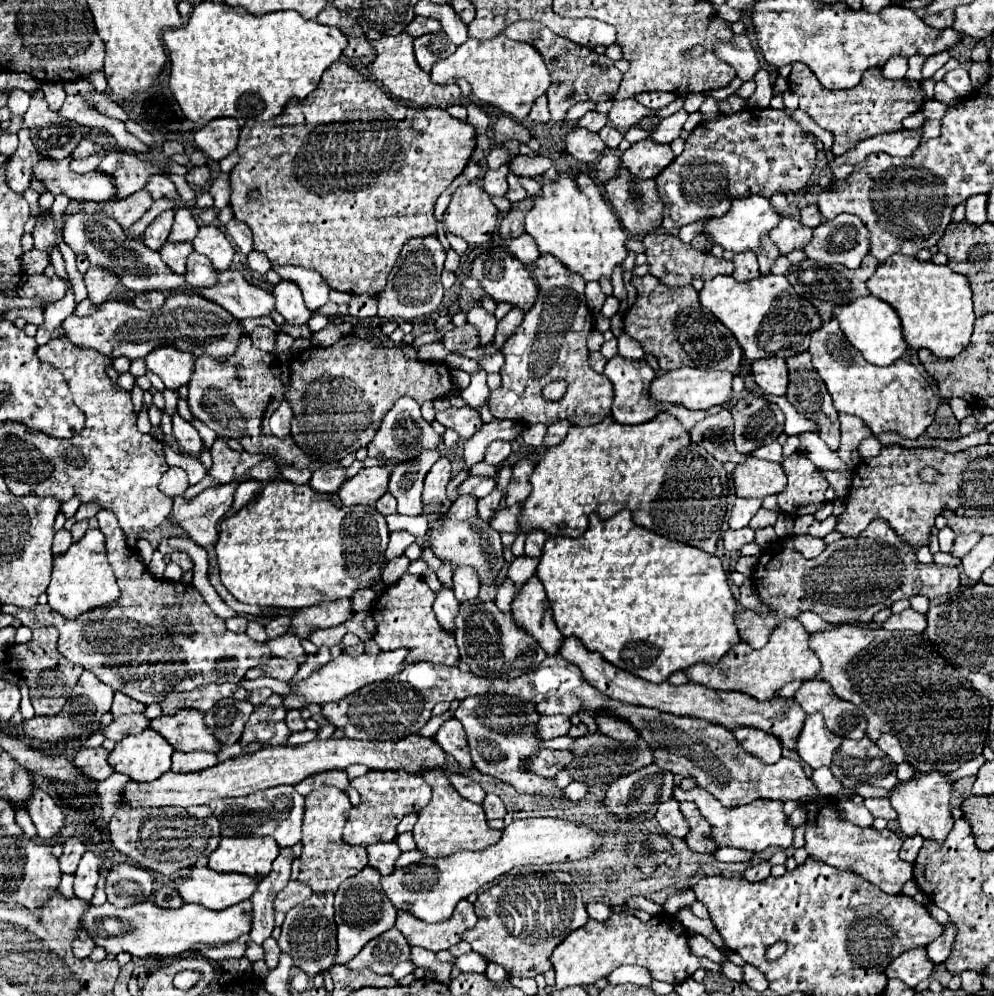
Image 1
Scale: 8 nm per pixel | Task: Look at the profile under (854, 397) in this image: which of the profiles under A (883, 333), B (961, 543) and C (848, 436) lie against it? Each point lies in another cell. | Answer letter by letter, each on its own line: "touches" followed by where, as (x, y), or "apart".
A: touches (857, 349)
B: apart
C: touches (860, 419)

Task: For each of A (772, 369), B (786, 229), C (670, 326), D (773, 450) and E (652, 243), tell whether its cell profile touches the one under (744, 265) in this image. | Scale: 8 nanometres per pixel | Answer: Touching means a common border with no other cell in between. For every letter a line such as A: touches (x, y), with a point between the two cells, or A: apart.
A: apart
B: apart
C: apart
D: apart
E: touches (733, 267)

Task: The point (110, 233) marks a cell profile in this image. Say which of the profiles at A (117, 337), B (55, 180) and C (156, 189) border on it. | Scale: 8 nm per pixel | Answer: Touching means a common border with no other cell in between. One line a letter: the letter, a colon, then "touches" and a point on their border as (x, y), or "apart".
A: touches (173, 291)
B: touches (92, 201)
C: apart

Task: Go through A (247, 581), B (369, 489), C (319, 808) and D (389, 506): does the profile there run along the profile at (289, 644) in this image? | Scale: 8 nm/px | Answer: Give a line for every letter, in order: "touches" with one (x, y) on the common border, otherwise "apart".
A: apart
B: apart
C: apart
D: apart

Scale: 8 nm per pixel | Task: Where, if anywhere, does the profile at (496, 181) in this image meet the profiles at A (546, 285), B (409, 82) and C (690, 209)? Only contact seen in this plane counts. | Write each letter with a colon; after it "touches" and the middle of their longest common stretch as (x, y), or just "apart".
A: apart
B: apart
C: apart

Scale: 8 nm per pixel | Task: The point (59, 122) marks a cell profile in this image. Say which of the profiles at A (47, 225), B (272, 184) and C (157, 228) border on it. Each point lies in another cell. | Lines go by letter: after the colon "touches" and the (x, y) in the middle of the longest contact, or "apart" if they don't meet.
A: apart
B: apart
C: apart

